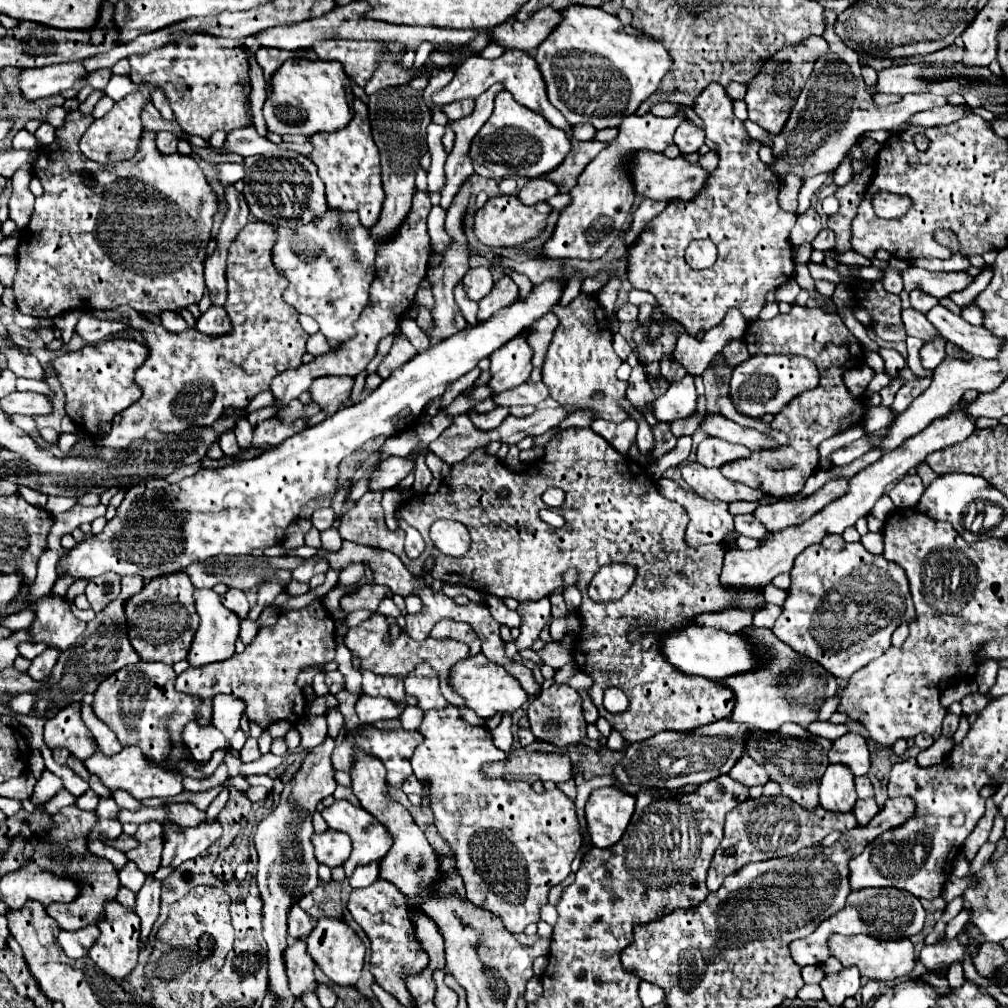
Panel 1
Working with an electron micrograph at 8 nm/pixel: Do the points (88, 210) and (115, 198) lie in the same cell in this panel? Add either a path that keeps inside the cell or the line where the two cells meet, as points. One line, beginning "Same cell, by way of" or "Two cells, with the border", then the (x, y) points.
Same cell, by way of (101, 203)

